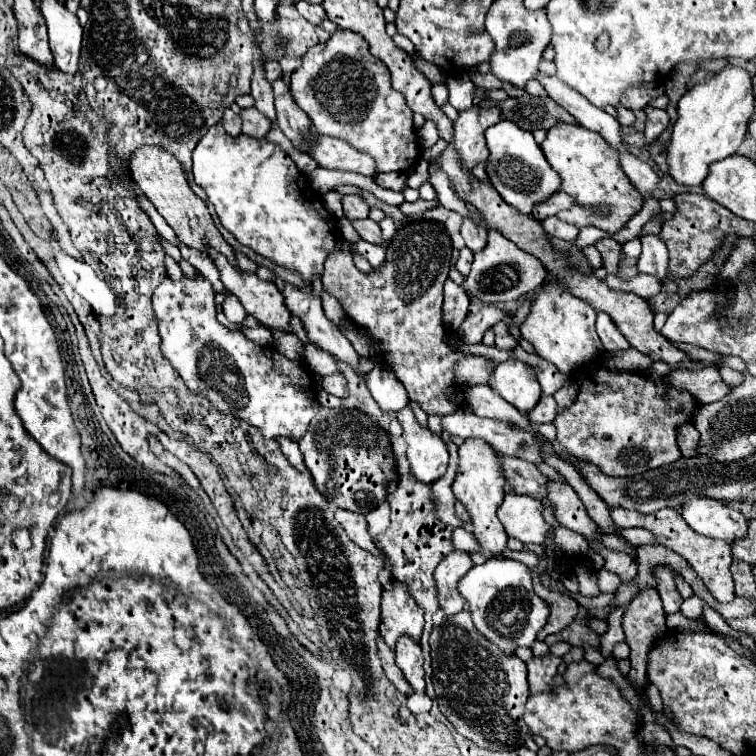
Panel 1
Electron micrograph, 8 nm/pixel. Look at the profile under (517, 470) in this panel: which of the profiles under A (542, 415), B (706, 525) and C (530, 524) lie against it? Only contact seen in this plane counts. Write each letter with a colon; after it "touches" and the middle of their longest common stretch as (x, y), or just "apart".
A: apart
B: apart
C: touches (523, 494)

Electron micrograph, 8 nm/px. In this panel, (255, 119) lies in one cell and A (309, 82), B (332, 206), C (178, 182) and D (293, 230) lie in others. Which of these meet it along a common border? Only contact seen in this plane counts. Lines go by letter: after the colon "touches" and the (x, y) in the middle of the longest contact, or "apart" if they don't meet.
A: apart
B: apart
C: apart
D: touches (252, 136)

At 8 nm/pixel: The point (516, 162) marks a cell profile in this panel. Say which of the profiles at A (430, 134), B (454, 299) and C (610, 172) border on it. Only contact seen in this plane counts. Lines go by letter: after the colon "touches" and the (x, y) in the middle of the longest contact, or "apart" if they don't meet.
A: apart
B: apart
C: touches (550, 167)

